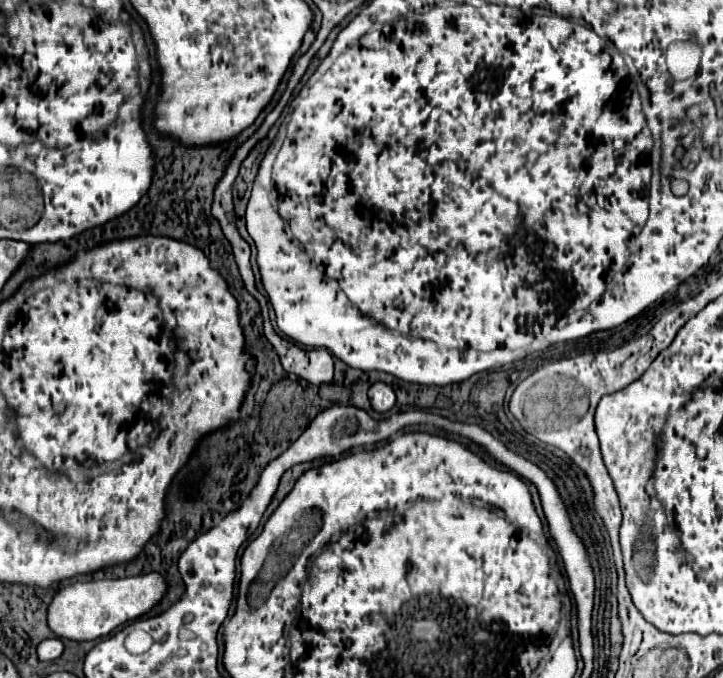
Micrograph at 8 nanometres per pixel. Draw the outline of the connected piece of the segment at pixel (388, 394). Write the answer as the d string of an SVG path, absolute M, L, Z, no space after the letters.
M375 383L371 389L369 389L369 401L371 401L371 407L377 411L377 413L387 413L393 405L395 405L395 393L389 385L385 383Z

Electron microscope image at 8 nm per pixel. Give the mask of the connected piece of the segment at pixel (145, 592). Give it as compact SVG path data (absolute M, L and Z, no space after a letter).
M149 573L141 577L127 577L115 581L83 581L63 587L51 601L47 609L47 625L61 639L73 641L93 641L107 637L117 627L131 623L145 615L153 605L161 601L167 585L159 573Z

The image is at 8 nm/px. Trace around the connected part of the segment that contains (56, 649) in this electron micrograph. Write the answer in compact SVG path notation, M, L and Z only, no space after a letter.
M45 639L37 645L37 657L41 661L53 661L63 653L63 643L59 639Z

